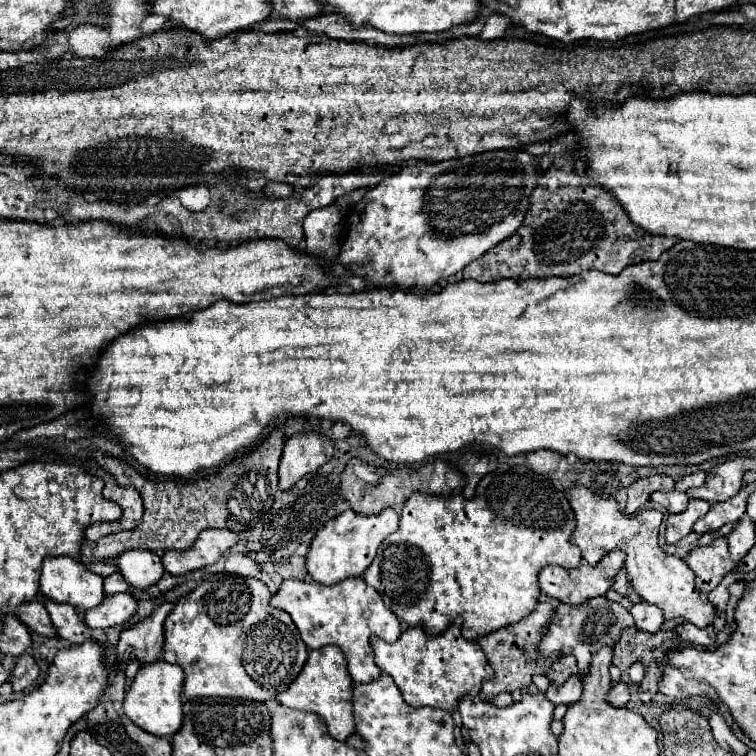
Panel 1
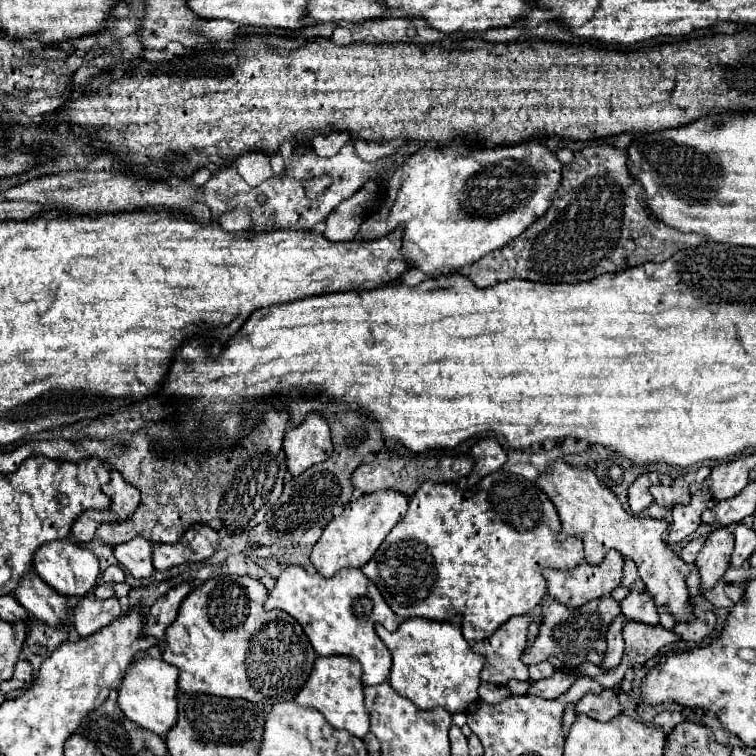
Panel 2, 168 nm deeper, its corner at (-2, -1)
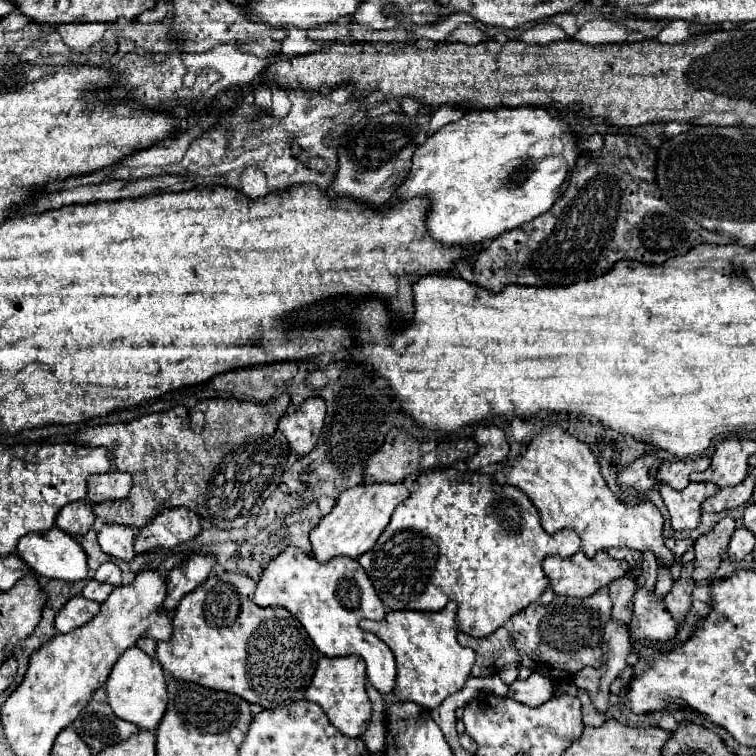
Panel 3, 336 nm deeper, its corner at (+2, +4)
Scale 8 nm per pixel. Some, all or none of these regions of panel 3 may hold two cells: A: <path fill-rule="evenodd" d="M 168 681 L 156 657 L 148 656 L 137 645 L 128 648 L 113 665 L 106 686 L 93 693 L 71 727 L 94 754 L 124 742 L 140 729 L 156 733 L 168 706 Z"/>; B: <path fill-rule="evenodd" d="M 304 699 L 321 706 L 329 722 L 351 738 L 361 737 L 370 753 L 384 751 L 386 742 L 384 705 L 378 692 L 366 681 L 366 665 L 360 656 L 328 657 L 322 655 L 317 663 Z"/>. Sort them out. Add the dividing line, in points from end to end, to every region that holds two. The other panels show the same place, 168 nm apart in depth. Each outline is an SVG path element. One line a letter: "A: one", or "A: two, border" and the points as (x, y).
A: two, border (104, 688), (110, 708), (117, 715), (132, 722), (139, 729)
B: two, border (367, 682), (365, 684), (365, 691), (371, 703), (371, 714), (367, 727), (361, 736)

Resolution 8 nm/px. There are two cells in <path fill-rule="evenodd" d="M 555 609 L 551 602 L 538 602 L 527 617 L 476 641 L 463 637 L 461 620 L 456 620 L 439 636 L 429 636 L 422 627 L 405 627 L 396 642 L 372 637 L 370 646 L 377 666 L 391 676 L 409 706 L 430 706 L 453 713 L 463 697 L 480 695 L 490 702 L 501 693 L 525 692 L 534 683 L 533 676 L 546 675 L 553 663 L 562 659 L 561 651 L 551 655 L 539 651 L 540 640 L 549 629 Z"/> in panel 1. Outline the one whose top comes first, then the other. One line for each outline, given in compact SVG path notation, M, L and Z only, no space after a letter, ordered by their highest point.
M538 602L533 612L519 622L500 628L496 632L476 640L494 672L494 677L482 684L480 698L485 702L490 702L492 698L501 693L510 695L517 690L519 692L527 691L527 688L534 683L533 676L536 674L546 675L553 663L562 659L564 654L561 651L551 655L543 655L539 651L540 640L543 640L544 633L547 633L549 629L555 609L556 607L551 602Z
M461 620L453 621L439 636L429 636L422 627L405 627L396 642L372 637L370 646L381 672L391 676L412 708L430 706L456 712L463 697L480 695L483 682L494 677L493 668L478 642L463 637Z

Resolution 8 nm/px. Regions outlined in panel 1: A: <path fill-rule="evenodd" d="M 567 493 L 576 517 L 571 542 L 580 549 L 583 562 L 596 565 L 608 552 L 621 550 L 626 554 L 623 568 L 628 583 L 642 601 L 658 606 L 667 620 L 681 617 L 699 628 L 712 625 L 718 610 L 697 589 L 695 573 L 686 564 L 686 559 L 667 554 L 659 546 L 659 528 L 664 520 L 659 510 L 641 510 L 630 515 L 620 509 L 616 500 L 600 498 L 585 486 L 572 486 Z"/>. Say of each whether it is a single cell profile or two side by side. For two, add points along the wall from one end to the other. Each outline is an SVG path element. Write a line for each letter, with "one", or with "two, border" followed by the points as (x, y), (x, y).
A: one

